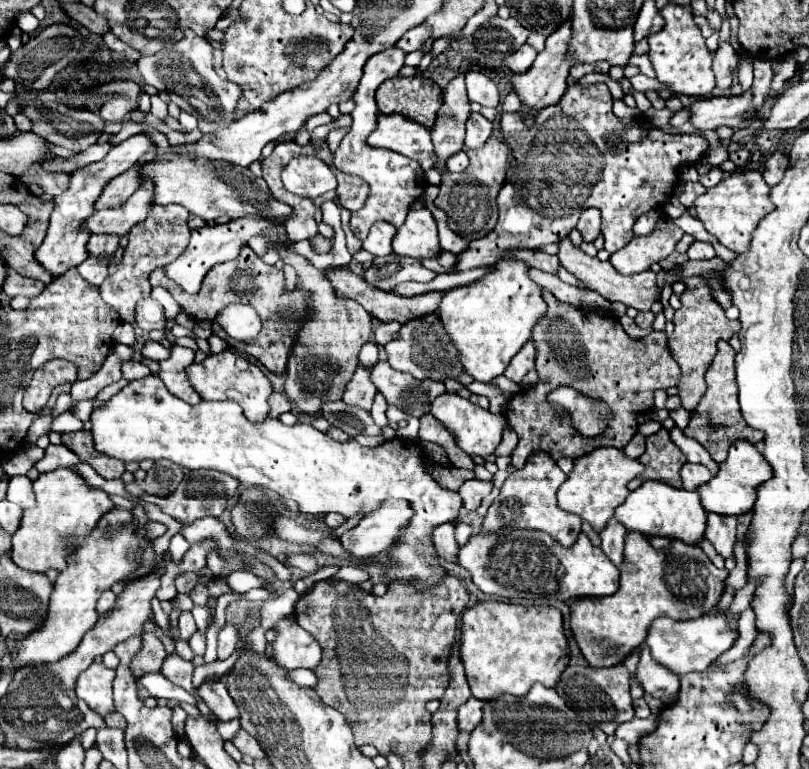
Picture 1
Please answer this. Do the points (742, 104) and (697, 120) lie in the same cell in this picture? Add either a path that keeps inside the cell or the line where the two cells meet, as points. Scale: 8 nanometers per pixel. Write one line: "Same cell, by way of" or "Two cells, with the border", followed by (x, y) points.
Same cell, by way of (720, 112)

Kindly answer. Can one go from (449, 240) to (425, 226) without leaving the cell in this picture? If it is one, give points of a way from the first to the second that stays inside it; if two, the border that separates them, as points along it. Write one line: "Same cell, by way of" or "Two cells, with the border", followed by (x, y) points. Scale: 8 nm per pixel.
Two cells, with the border (428, 208), (430, 209), (430, 212), (433, 214), (434, 220), (437, 224), (437, 231), (441, 250)

